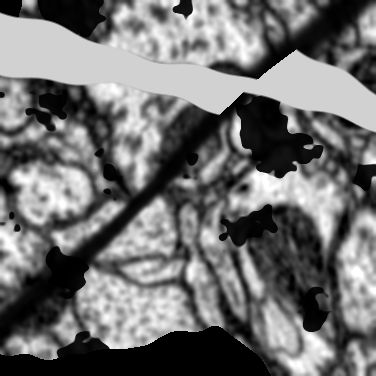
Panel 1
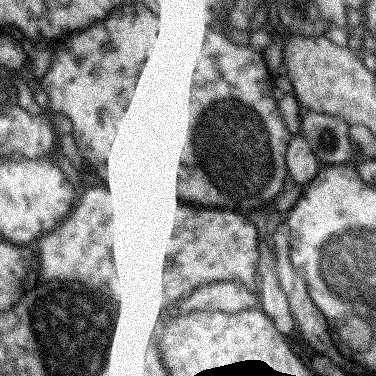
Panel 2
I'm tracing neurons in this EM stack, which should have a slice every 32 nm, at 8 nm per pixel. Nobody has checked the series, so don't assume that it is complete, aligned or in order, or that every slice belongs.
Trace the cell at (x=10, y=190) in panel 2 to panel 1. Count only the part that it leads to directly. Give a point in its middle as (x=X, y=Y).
(x=53, y=192)

